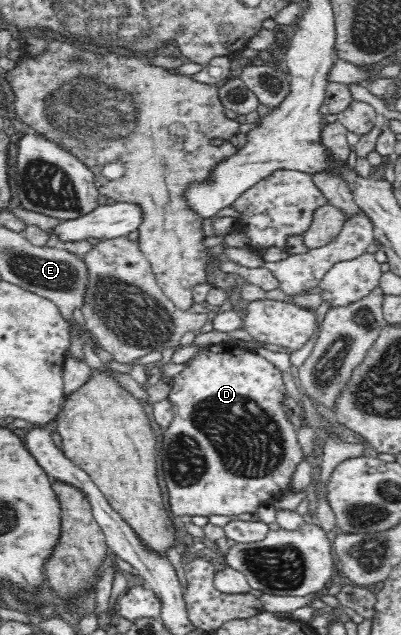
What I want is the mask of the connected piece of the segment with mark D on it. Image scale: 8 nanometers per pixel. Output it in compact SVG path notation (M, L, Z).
M228 342L205 346L185 364L186 368L184 371L174 377L174 387L170 389L168 394L168 399L170 404L172 404L173 418L171 424L165 427L162 433L161 459L164 481L166 481L169 493L170 511L176 516L177 520L180 517L189 519L194 516L209 518L211 515L223 515L235 519L243 513L256 514L260 505L272 505L275 499L290 491L289 486L292 474L304 456L300 443L296 439L297 431L293 428L292 422L287 418L283 410L282 402L285 400L287 392L283 383L282 373L264 357Z

